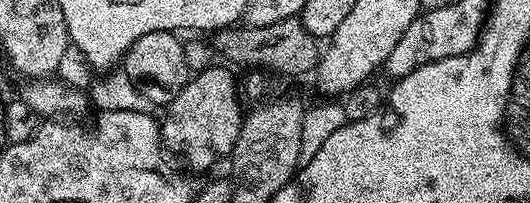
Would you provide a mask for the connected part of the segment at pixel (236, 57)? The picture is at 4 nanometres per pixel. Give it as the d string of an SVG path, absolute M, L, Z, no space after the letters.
M290 17L281 23L269 23L269 27L235 28L220 28L216 32L219 34L216 35L215 41L213 40L214 52L218 56L220 53L224 57L222 58L224 62L232 61L227 62L232 66L248 65L246 68L251 71L284 73L287 77L299 77L302 73L310 74L319 63L320 42L305 31L302 20Z

